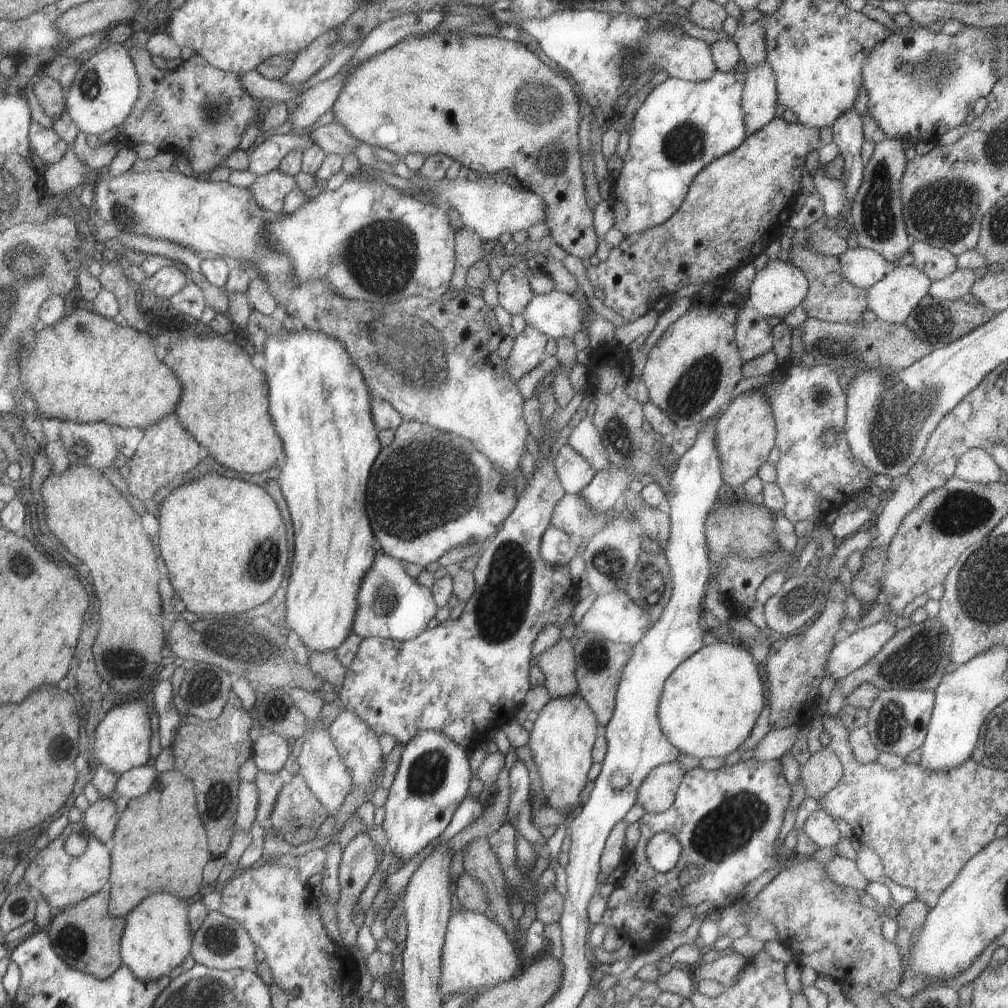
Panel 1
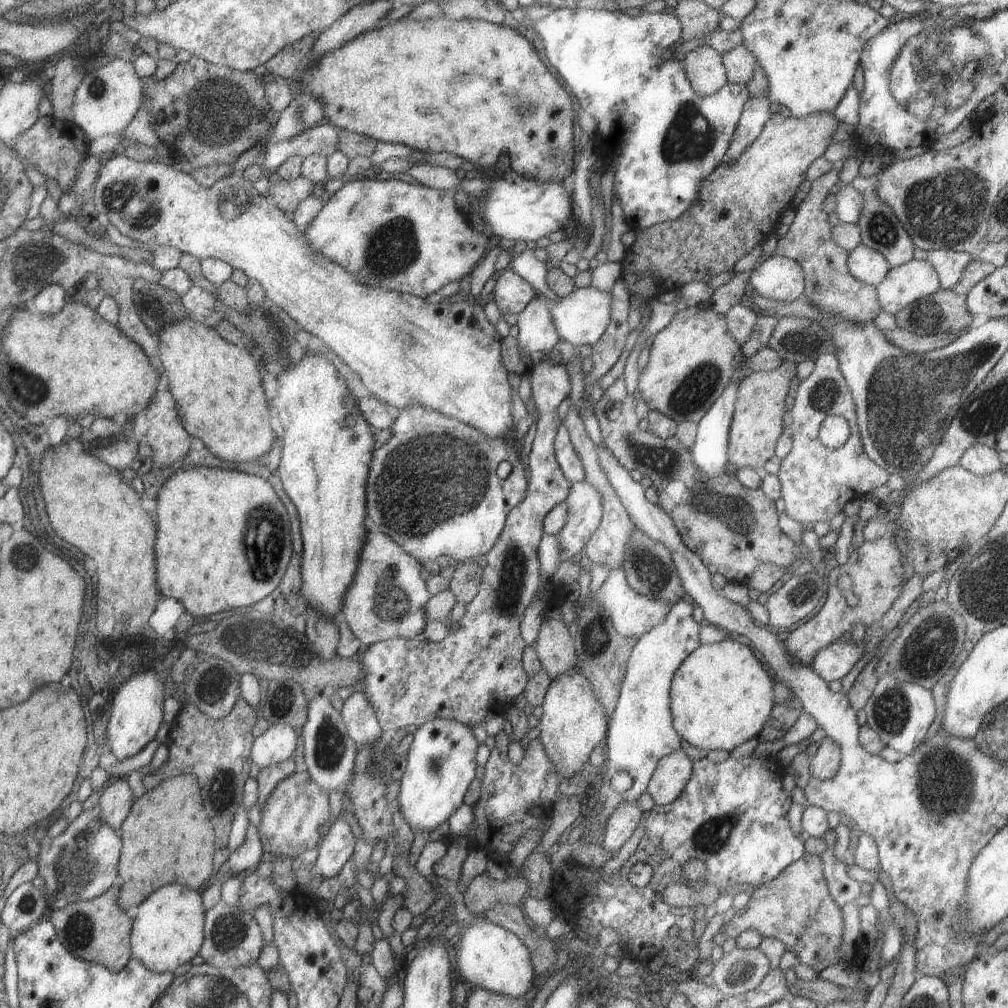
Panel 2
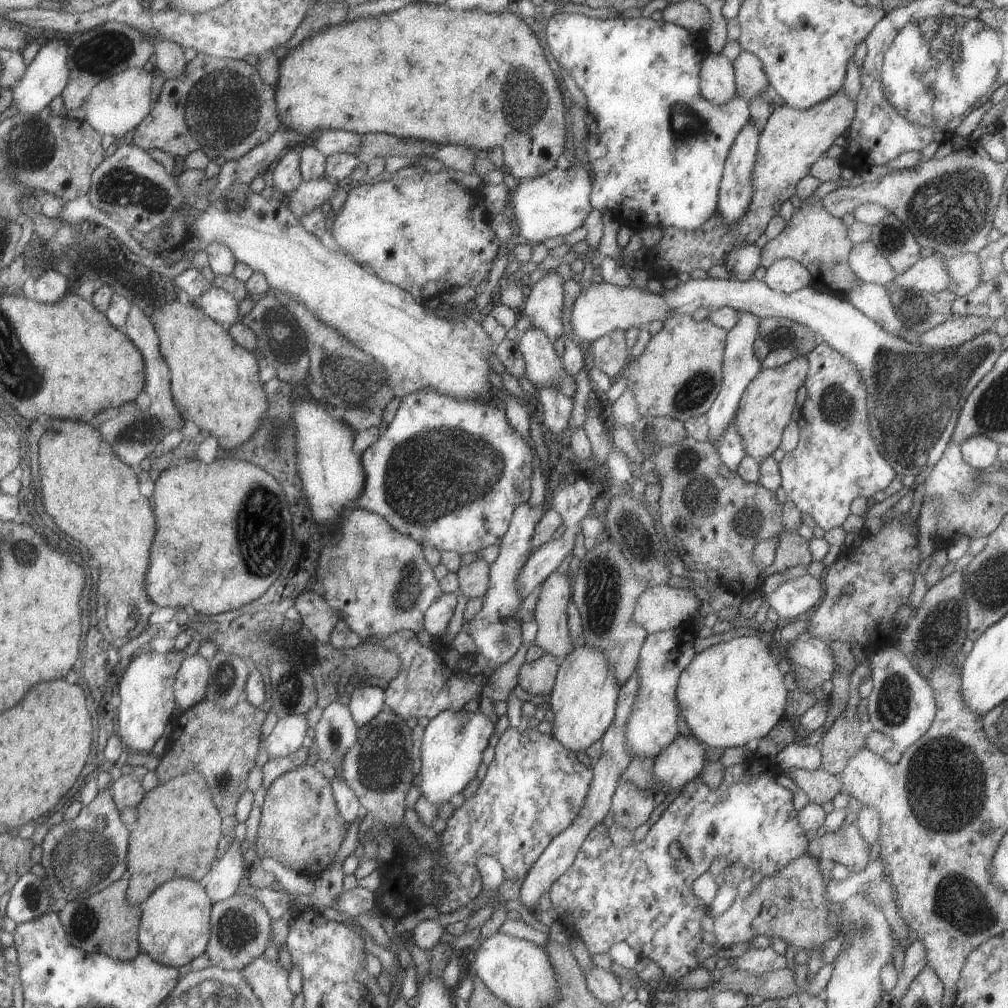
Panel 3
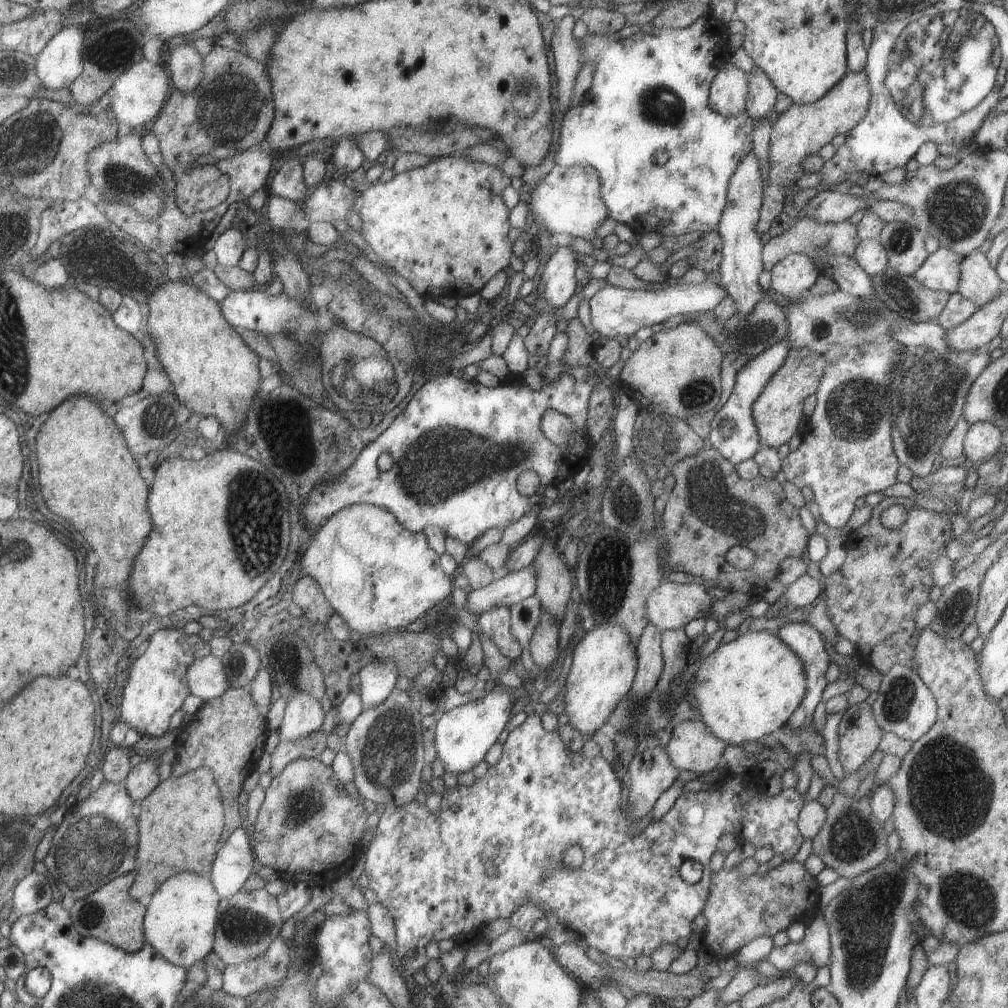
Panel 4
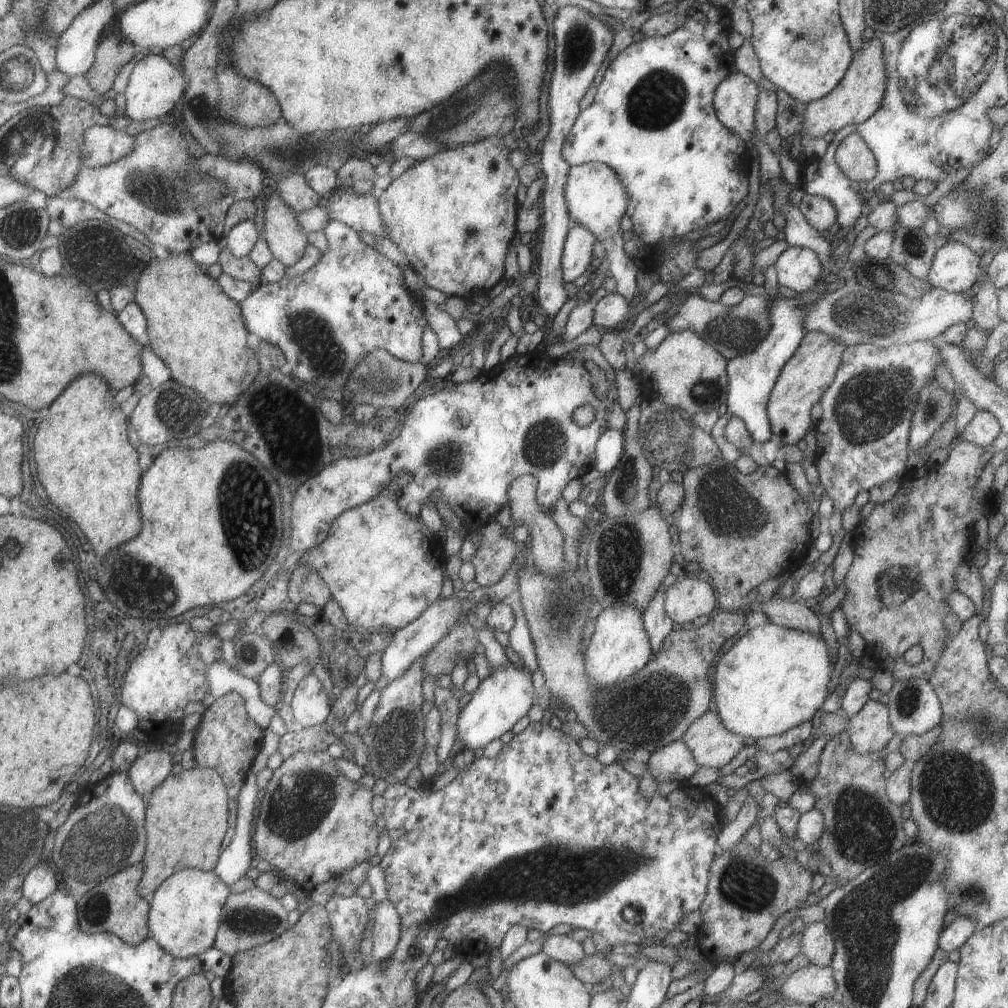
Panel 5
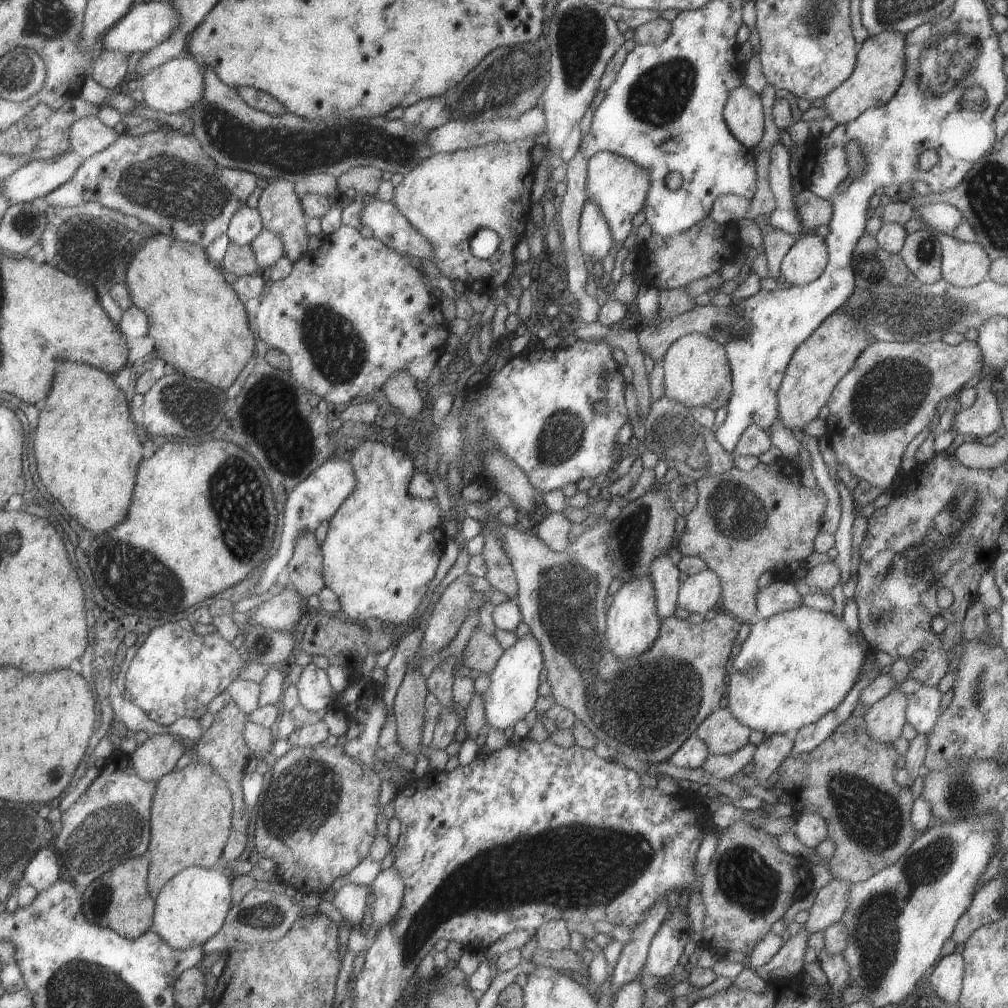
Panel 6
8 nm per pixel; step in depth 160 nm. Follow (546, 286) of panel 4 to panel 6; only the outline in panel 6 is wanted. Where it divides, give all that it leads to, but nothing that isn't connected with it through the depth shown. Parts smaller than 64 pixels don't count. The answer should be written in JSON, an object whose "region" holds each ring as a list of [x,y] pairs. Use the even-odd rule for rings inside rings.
{"region":[[[586,199],[582,206],[578,228],[579,246],[585,260],[600,260],[615,246],[609,225],[601,214],[600,206],[591,199]]]}

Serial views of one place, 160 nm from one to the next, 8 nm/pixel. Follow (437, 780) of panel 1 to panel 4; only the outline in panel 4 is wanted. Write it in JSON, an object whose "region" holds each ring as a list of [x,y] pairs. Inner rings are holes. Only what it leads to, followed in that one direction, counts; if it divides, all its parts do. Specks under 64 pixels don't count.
{"region":[[[497,682],[494,689],[485,692],[481,698],[445,711],[436,721],[434,730],[436,758],[441,759],[444,772],[452,772],[456,776],[483,760],[483,755],[497,740],[501,730],[507,728],[511,707],[515,701],[507,687]]]}

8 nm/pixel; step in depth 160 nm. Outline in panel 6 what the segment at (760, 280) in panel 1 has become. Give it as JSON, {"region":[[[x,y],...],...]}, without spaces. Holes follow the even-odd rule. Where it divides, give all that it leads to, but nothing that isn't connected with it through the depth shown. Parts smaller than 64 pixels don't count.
{"region":[[[818,235],[802,236],[784,254],[780,274],[790,285],[807,285],[815,280],[828,261],[824,238]]]}

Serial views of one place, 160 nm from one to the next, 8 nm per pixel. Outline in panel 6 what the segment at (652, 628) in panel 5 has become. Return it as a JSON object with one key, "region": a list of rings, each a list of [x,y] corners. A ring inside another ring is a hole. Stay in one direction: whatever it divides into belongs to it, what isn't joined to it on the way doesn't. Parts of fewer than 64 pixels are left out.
{"region":[[[661,553],[649,565],[651,582],[654,586],[656,609],[661,620],[674,612],[680,585],[678,568],[667,553]]]}

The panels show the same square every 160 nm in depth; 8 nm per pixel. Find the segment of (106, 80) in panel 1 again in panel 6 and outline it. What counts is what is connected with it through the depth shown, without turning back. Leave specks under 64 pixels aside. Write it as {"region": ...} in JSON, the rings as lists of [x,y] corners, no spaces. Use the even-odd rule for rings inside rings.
{"region":[[[188,55],[168,60],[137,80],[139,83],[137,88],[140,88],[143,93],[142,106],[159,112],[187,114],[189,109],[203,96],[202,70],[197,61]]]}

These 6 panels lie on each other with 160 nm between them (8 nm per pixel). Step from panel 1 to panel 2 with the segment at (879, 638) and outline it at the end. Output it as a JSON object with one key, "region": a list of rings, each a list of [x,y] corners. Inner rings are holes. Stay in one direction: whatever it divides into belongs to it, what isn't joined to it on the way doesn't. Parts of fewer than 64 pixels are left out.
{"region":[[[864,638],[861,645],[854,645],[850,640],[833,641],[814,652],[810,667],[826,683],[832,680],[840,681],[865,650],[868,650],[868,647],[865,645]]]}

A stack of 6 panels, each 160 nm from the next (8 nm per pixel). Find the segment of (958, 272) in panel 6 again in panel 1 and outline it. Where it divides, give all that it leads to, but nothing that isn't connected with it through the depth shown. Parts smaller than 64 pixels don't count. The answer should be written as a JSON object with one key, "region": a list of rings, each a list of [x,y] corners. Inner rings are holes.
{"region":[[[913,265],[892,269],[866,289],[867,310],[887,323],[903,323],[927,295],[931,280]]]}

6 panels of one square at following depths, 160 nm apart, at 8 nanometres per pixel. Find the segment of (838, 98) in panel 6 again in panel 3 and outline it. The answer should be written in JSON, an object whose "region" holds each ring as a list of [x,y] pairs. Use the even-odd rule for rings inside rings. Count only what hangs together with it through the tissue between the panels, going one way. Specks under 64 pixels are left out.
{"region":[[[841,89],[805,110],[797,110],[785,104],[776,106],[758,134],[757,154],[752,172],[754,191],[743,219],[735,225],[726,225],[715,211],[713,216],[692,231],[675,227],[661,228],[661,240],[648,249],[643,270],[648,272],[651,279],[660,282],[677,273],[689,274],[695,268],[706,272],[711,266],[724,265],[727,252],[753,244],[763,234],[767,222],[777,215],[783,202],[794,194],[795,184],[809,172],[813,162],[825,154],[831,145],[841,140],[843,132],[848,130],[853,120],[855,109],[855,100]]]}

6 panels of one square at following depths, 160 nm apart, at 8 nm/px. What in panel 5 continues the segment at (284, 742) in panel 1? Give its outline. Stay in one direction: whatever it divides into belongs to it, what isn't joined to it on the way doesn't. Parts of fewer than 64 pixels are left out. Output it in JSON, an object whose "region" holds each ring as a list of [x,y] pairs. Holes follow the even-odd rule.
{"region":[[[313,673],[300,679],[288,704],[295,728],[323,723],[329,714],[330,705],[321,682]]]}

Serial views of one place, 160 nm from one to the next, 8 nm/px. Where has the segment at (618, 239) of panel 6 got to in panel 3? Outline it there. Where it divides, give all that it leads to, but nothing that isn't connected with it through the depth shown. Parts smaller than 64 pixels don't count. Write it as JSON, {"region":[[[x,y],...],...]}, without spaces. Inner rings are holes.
{"region":[[[579,160],[571,162],[565,170],[553,167],[545,175],[525,182],[521,180],[513,194],[509,195],[508,205],[514,212],[517,225],[517,240],[530,244],[541,243],[553,236],[567,236],[584,223],[593,210],[590,205],[591,182],[590,169]]]}

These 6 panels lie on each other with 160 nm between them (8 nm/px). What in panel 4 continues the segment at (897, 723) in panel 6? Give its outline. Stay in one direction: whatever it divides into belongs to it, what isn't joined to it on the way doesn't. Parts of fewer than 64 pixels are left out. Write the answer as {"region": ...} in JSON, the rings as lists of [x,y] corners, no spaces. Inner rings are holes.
{"region":[[[869,702],[855,703],[842,712],[838,723],[837,759],[846,775],[859,769],[878,749],[881,735]]]}

